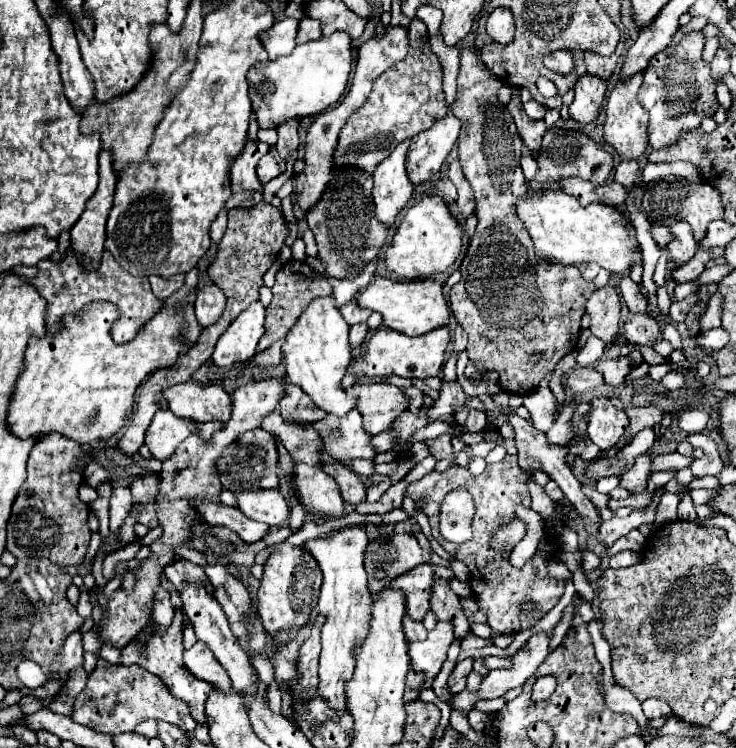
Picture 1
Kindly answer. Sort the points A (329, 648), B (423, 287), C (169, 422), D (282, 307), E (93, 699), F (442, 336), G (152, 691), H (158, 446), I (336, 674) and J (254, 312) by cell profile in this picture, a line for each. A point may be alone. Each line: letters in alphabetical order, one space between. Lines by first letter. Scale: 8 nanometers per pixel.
A I
B
C H
D
E G
F
J

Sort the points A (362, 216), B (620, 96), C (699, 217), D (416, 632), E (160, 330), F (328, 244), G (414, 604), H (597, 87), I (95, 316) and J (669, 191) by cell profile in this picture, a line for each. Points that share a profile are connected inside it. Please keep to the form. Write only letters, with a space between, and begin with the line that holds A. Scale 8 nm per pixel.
A F
B
C J
D
E I
G
H

